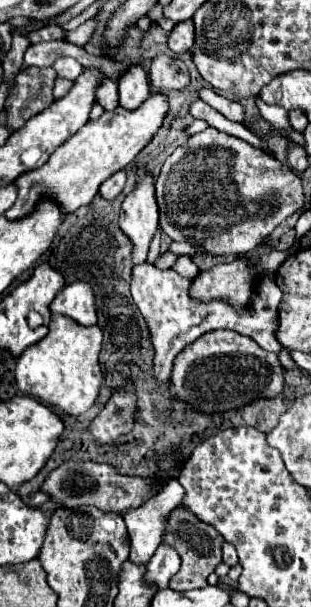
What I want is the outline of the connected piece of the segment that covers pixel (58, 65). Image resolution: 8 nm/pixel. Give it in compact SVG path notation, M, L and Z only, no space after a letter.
M59 57L55 63L53 63L53 69L57 71L59 77L65 77L65 79L71 79L75 81L81 73L83 73L83 67L77 59L73 57Z

